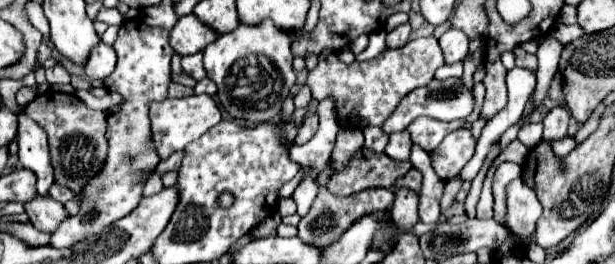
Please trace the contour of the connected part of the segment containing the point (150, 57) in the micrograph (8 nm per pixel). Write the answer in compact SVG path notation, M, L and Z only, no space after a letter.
M131 19L121 25L113 49L117 53L117 65L115 71L103 79L103 85L107 91L119 93L123 97L123 103L119 105L119 111L107 115L105 137L109 143L109 153L101 171L79 191L71 191L69 187L57 183L51 185L49 195L54 200L65 203L77 199L81 203L79 213L65 219L53 233L53 239L49 243L53 247L71 247L73 243L101 233L113 221L129 215L139 205L145 181L151 177L159 163L159 155L151 139L149 105L165 101L167 87L171 83L171 57L175 55L175 51L169 45L169 31L149 27L141 19Z

